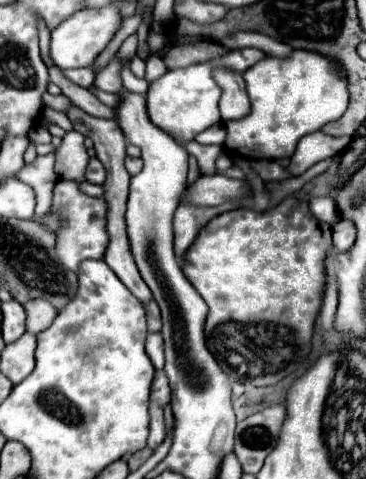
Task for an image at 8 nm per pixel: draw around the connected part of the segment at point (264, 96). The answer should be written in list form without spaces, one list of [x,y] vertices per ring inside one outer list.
[[[292,50],[286,60],[266,56],[244,72],[252,112],[242,120],[226,122],[226,150],[234,154],[254,154],[258,158],[290,158],[298,140],[320,130],[326,122],[338,120],[348,108],[346,72],[338,64],[316,52]]]

